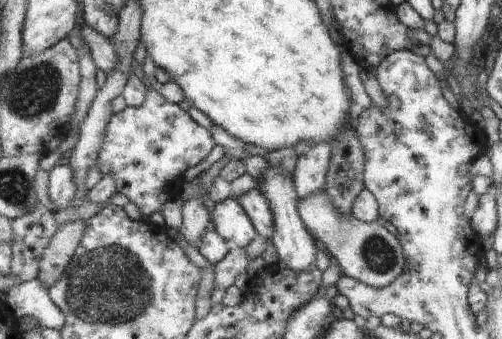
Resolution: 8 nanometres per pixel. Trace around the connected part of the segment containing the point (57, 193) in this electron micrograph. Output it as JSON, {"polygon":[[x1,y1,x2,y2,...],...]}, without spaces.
{"polygon":[[56,164,50,170,49,187,50,198,58,210,71,206,72,200,76,198,78,186,76,176,69,164]]}

